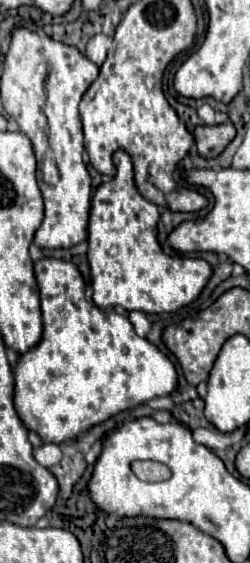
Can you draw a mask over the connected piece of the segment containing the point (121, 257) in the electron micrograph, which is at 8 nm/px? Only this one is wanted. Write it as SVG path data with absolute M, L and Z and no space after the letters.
M124 150L114 154L116 176L98 186L92 198L88 224L88 264L92 272L94 304L102 310L122 308L146 314L176 312L194 302L212 276L212 266L202 258L168 256L158 242L158 206L142 198L134 184L132 160Z

